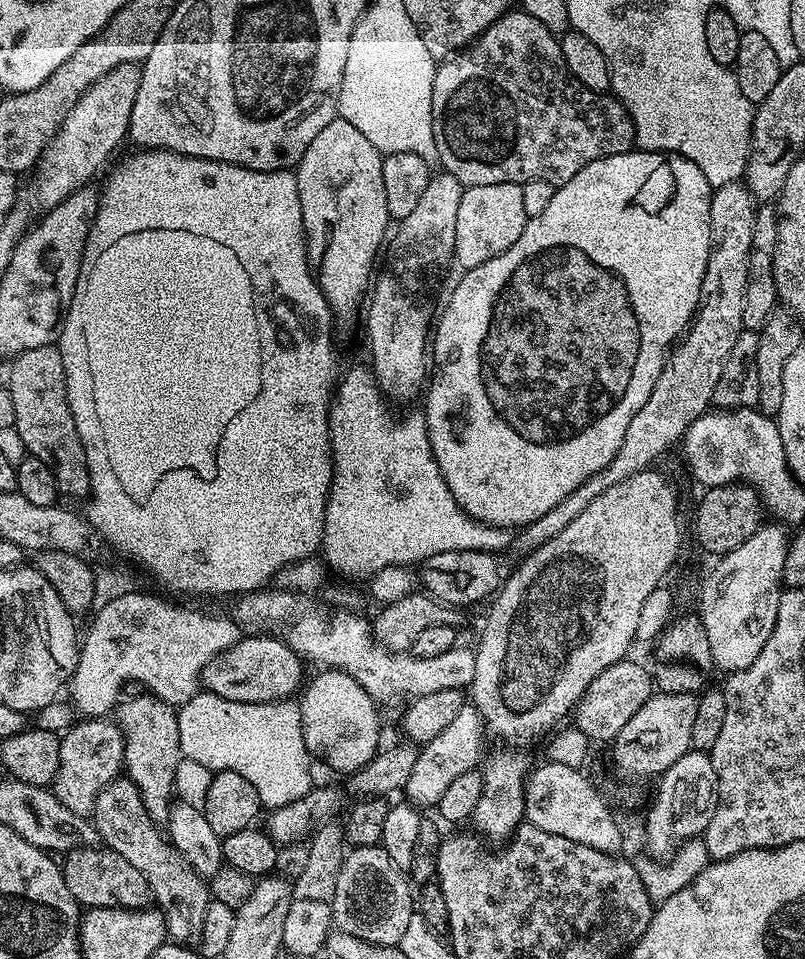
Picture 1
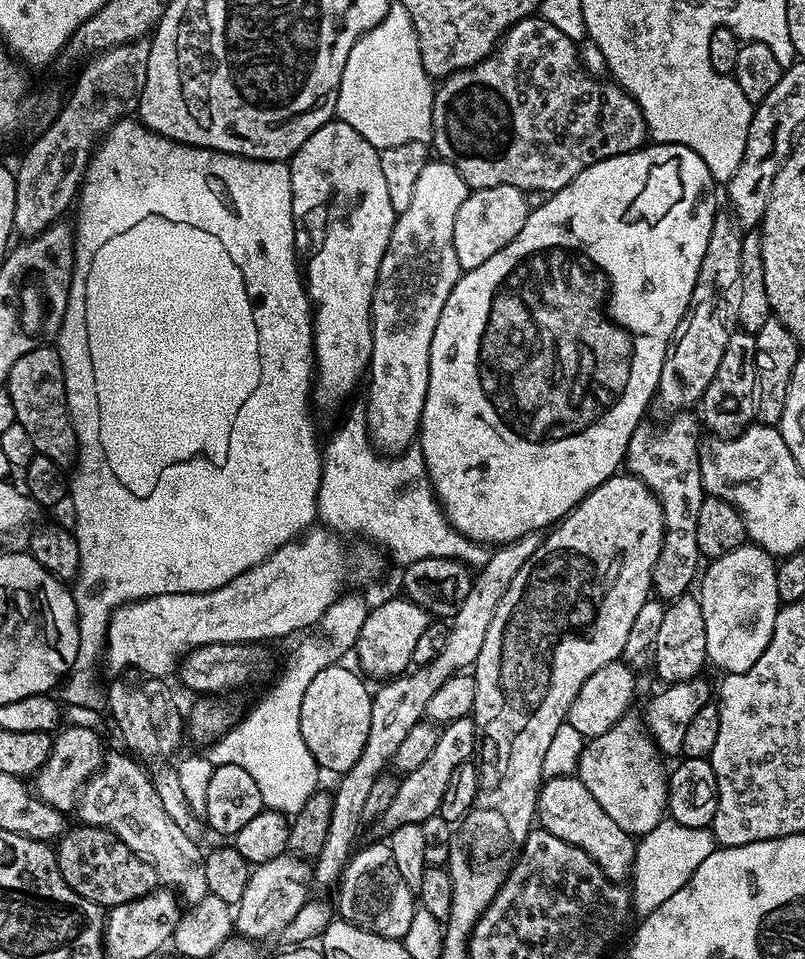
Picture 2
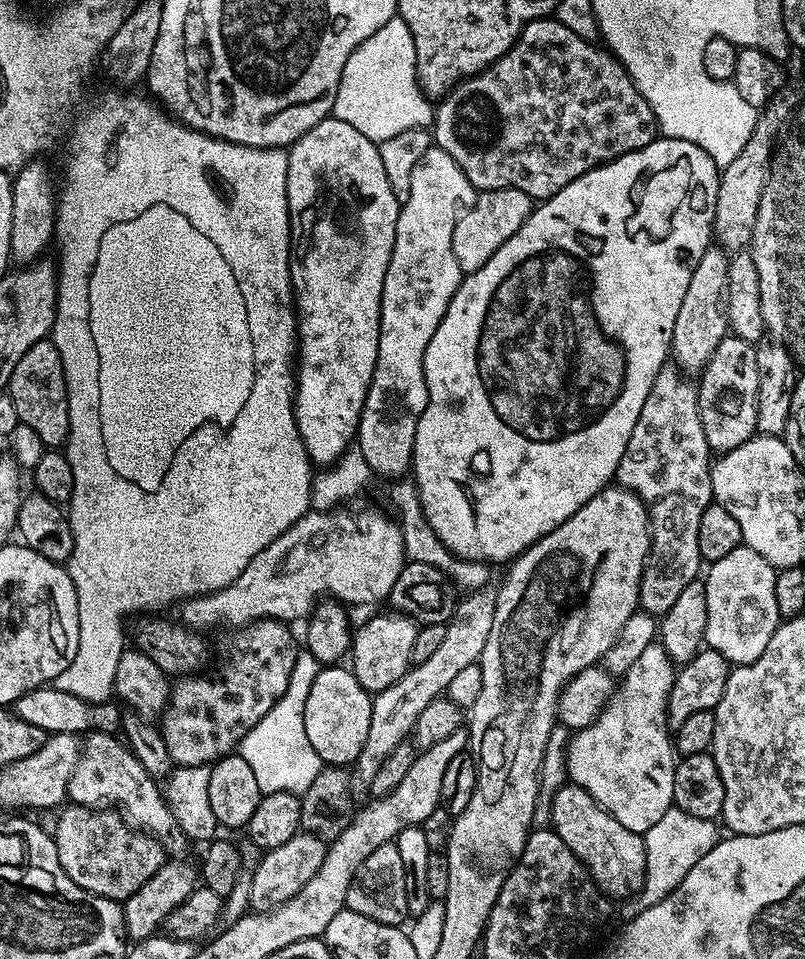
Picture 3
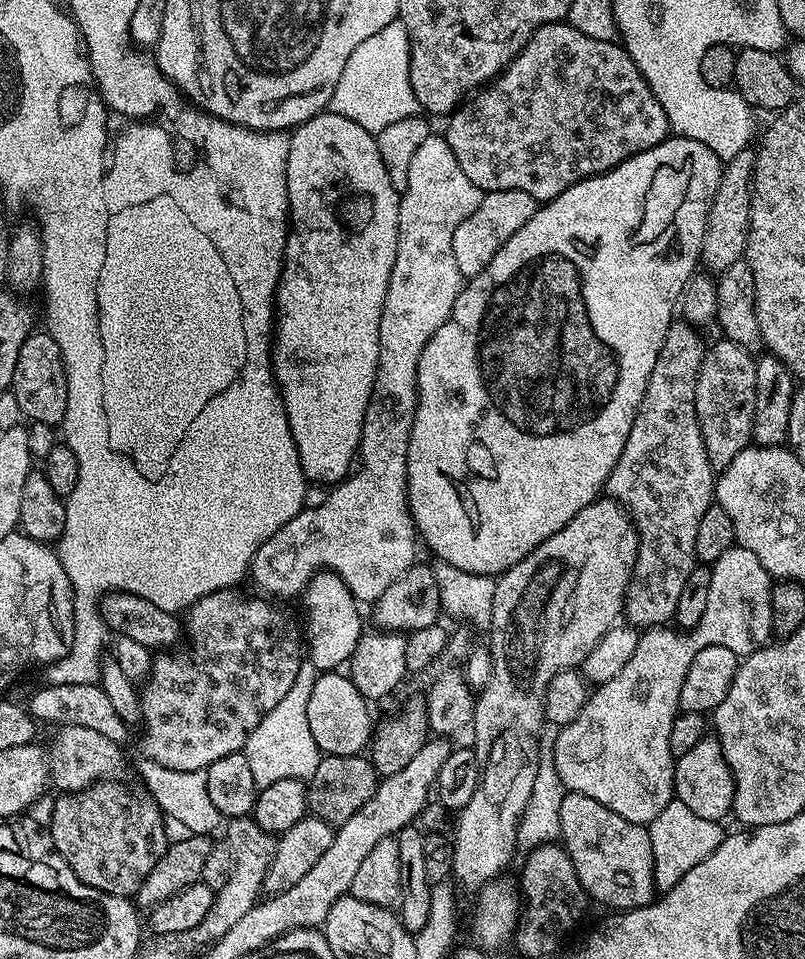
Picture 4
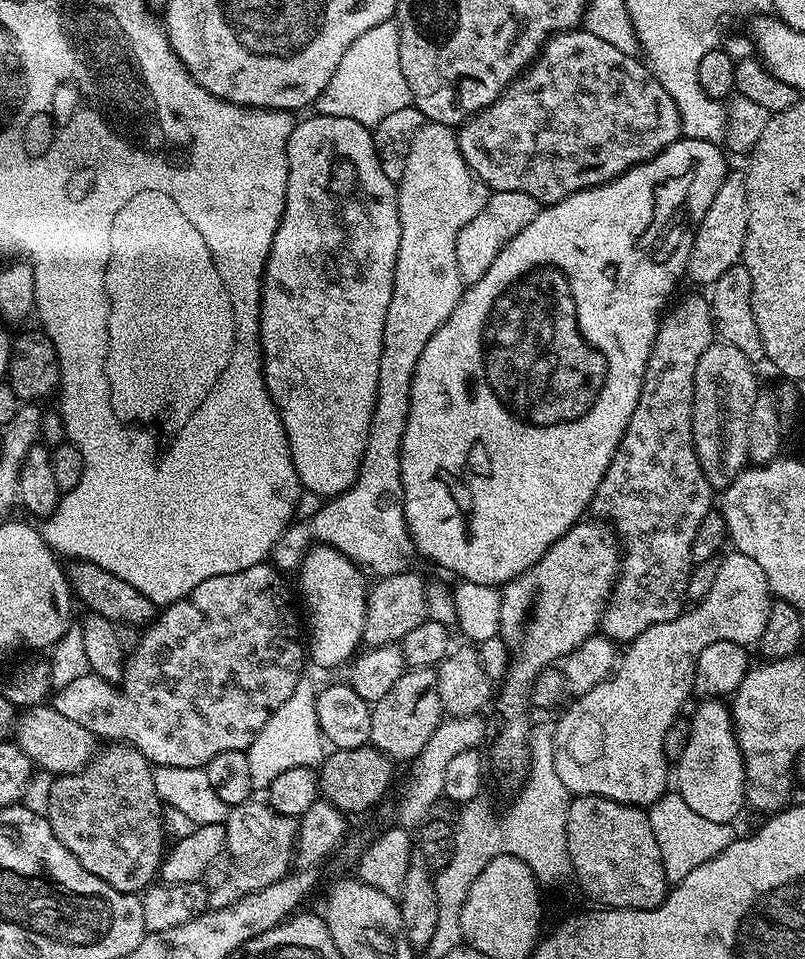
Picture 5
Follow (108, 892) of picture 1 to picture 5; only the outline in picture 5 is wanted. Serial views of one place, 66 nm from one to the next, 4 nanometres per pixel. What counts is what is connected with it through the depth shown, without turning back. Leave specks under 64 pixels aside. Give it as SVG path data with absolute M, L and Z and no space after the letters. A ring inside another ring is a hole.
M108 742L103 747L79 772L70 772L53 779L47 818L58 842L62 842L62 846L66 846L66 850L70 850L70 854L74 854L74 858L78 858L78 862L82 862L82 866L94 874L94 878L110 882L114 890L140 894L157 879L160 862L164 859L166 808L156 789L153 765L138 749L123 742Z

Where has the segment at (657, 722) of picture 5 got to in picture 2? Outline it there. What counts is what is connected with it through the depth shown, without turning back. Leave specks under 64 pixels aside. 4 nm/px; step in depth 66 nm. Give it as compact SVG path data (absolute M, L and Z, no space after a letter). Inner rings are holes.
M746 542L738 550L730 550L722 558L711 561L707 565L708 576L712 581L708 584L709 600L706 600L706 634L713 641L728 640L728 668L732 670L743 670L754 666L758 658L766 650L766 646L772 637L774 622L780 613L782 601L778 594L778 578L776 577L777 561L764 548L751 542ZM632 719L619 720L610 730L606 730L606 734L591 737L585 743L578 775L586 790L594 794L598 806L602 806L602 810L629 836L641 838L665 817L669 773L666 768L664 772L663 759L652 760L654 745L645 725L639 719ZM596 764L600 764L601 770L608 773L599 776Z

